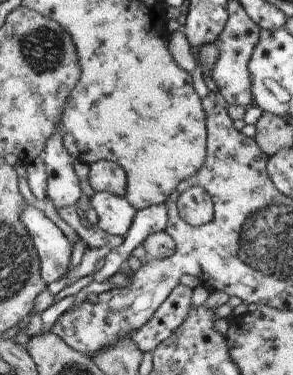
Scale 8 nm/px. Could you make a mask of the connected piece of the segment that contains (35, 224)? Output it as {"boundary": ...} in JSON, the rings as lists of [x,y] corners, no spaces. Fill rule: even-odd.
{"boundary":[[[27,204],[21,209],[19,221],[23,223],[33,241],[40,261],[40,276],[43,283],[47,286],[55,283],[69,270],[71,243],[65,239],[59,227],[33,205]]]}

